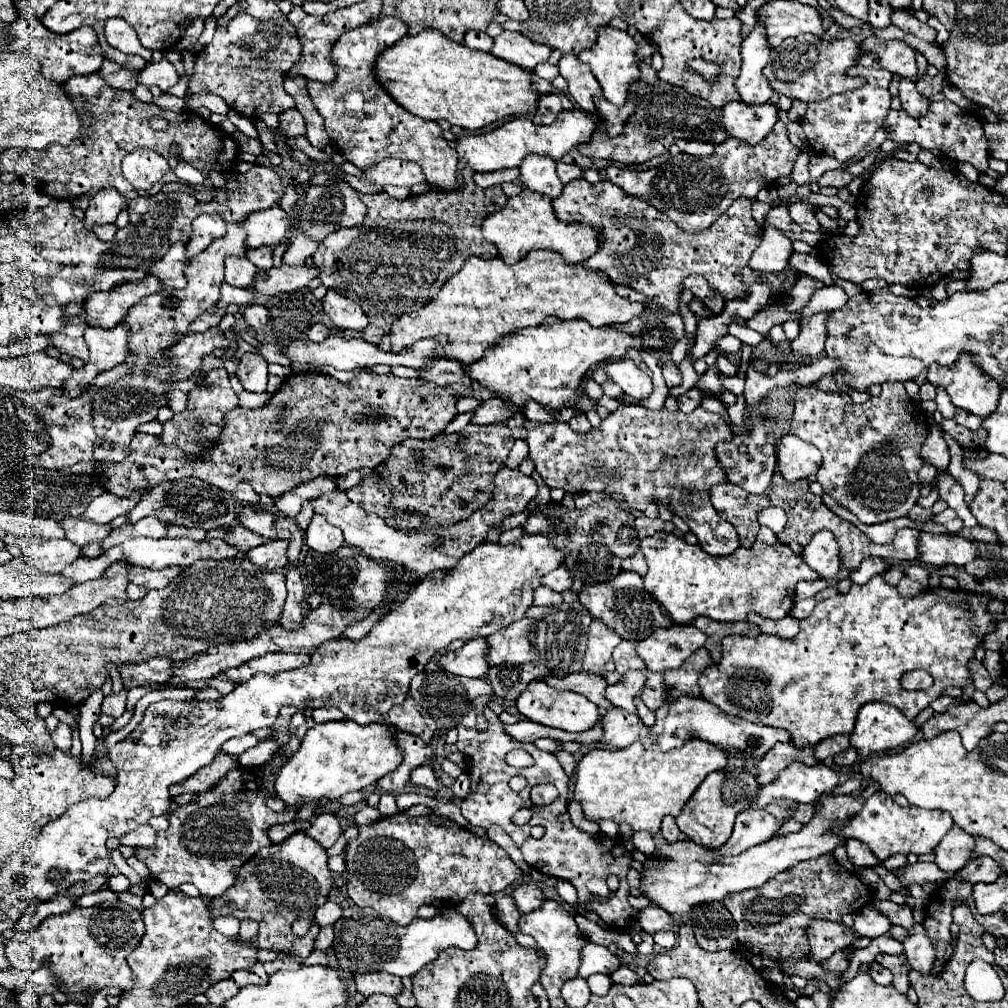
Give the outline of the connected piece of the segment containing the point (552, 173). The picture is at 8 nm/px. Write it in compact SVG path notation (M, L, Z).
M526 155L526 161L520 167L520 181L542 195L556 199L564 185L556 173L556 161L548 155Z

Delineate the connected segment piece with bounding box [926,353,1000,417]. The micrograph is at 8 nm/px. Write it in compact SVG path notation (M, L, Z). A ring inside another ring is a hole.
M962 353L960 359L952 367L930 365L926 379L932 385L942 385L948 391L948 395L956 407L966 409L978 417L988 417L990 413L994 413L994 409L998 405L998 397L1000 397L998 383L992 377L986 377L982 367L974 363L974 357L970 357L970 353Z

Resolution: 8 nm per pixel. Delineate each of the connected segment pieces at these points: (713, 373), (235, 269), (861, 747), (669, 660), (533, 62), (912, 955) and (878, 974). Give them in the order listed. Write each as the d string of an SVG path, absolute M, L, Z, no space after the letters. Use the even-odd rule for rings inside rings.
M712 365L704 375L700 375L696 387L698 387L700 391L706 391L708 395L720 399L720 395L724 393L724 387L722 387L722 383L720 383L720 371L718 371L718 365Z
M228 257L226 259L226 283L234 287L252 287L254 279L258 275L258 267L250 263L248 259L238 259L238 257Z
M866 703L858 711L850 743L862 757L870 757L910 743L916 733L916 723L904 717L896 707L888 703Z
M670 625L656 629L638 643L636 651L644 659L648 671L678 669L696 649L706 643L706 633L694 625Z
M504 31L494 39L494 47L490 49L496 57L510 61L514 65L520 65L528 71L532 71L538 63L548 61L552 49L548 45L530 41L526 35L516 31Z
M920 923L912 927L912 935L906 937L902 945L910 967L922 975L930 975L934 963L934 947L930 945L930 939L926 937Z
M870 963L870 975L874 977L874 981L878 985L890 985L892 983L892 973L878 963Z

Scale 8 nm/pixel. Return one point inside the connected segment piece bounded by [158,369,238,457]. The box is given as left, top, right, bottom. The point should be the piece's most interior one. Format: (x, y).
(193, 431)

